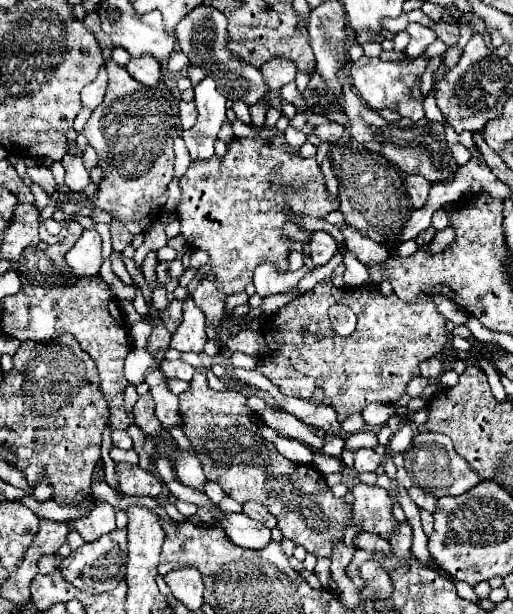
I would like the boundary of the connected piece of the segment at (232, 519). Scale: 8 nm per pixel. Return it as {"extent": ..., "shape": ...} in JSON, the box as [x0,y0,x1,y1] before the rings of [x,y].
{"extent":[189,509,271,549],"shape":[[[199,509],[197,515],[189,519],[191,523],[201,523],[201,525],[221,525],[225,527],[225,533],[229,539],[243,547],[243,549],[265,549],[271,543],[271,529],[263,527],[261,523],[253,521],[251,517],[243,513],[221,513],[221,511],[205,511]]]}

